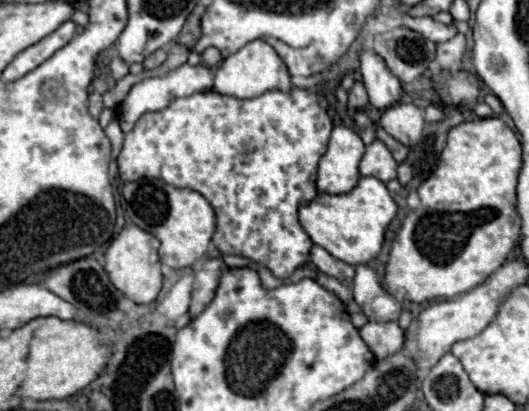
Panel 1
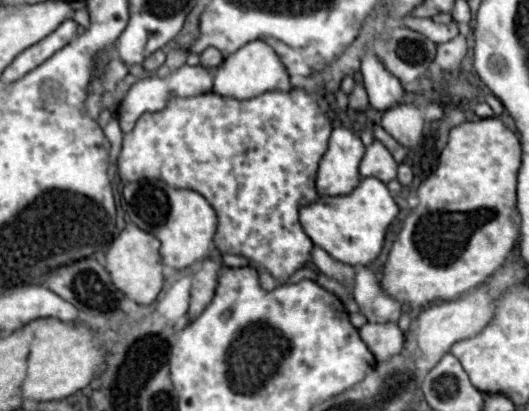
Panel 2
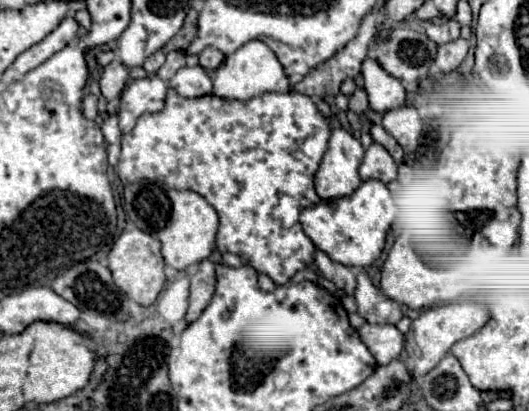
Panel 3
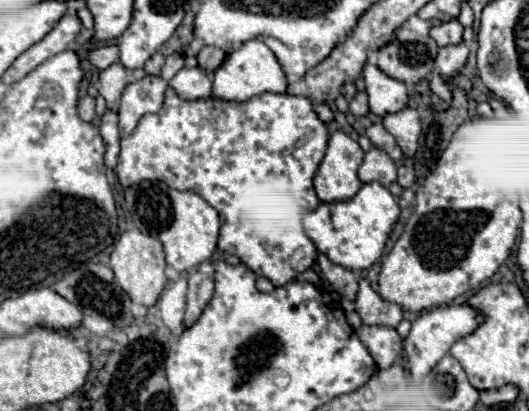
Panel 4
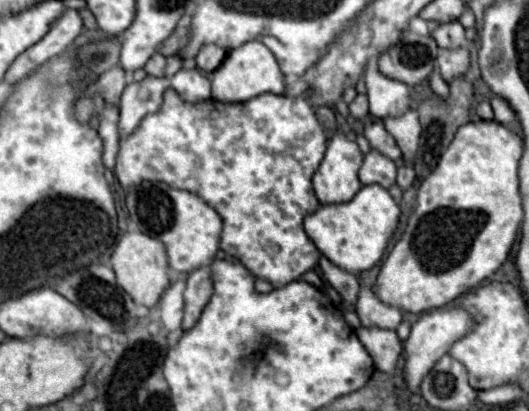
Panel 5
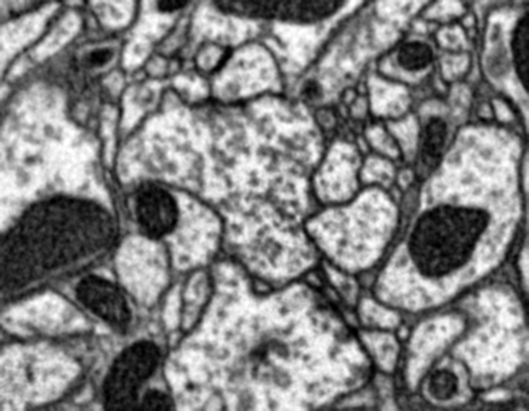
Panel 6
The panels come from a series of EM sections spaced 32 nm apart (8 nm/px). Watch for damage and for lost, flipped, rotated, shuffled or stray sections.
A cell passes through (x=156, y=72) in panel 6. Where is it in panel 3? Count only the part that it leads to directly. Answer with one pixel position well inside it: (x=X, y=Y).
(x=155, y=63)

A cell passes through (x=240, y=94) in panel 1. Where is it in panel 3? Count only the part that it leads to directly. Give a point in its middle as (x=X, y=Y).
(x=255, y=69)

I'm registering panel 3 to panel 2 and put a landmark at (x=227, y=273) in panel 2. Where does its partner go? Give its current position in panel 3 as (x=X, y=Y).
(x=227, y=273)

